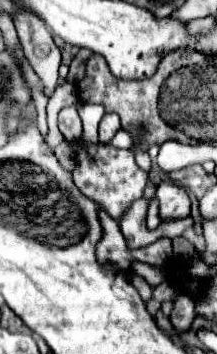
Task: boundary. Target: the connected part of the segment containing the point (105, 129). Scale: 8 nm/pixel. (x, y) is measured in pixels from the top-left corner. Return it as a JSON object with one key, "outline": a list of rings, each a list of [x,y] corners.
{"outline":[[[105,114],[103,120],[101,120],[101,124],[99,124],[99,140],[101,140],[103,144],[109,142],[119,128],[121,128],[119,116],[117,116],[117,114]]]}

